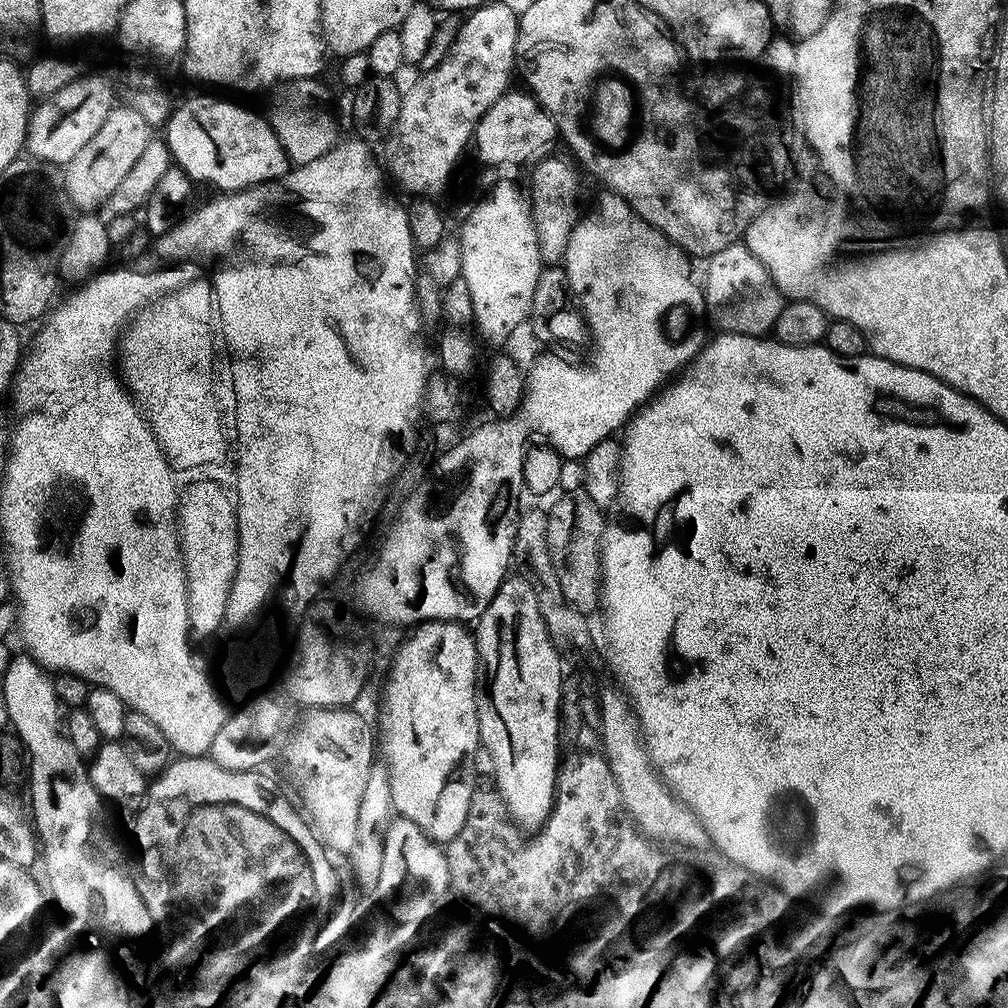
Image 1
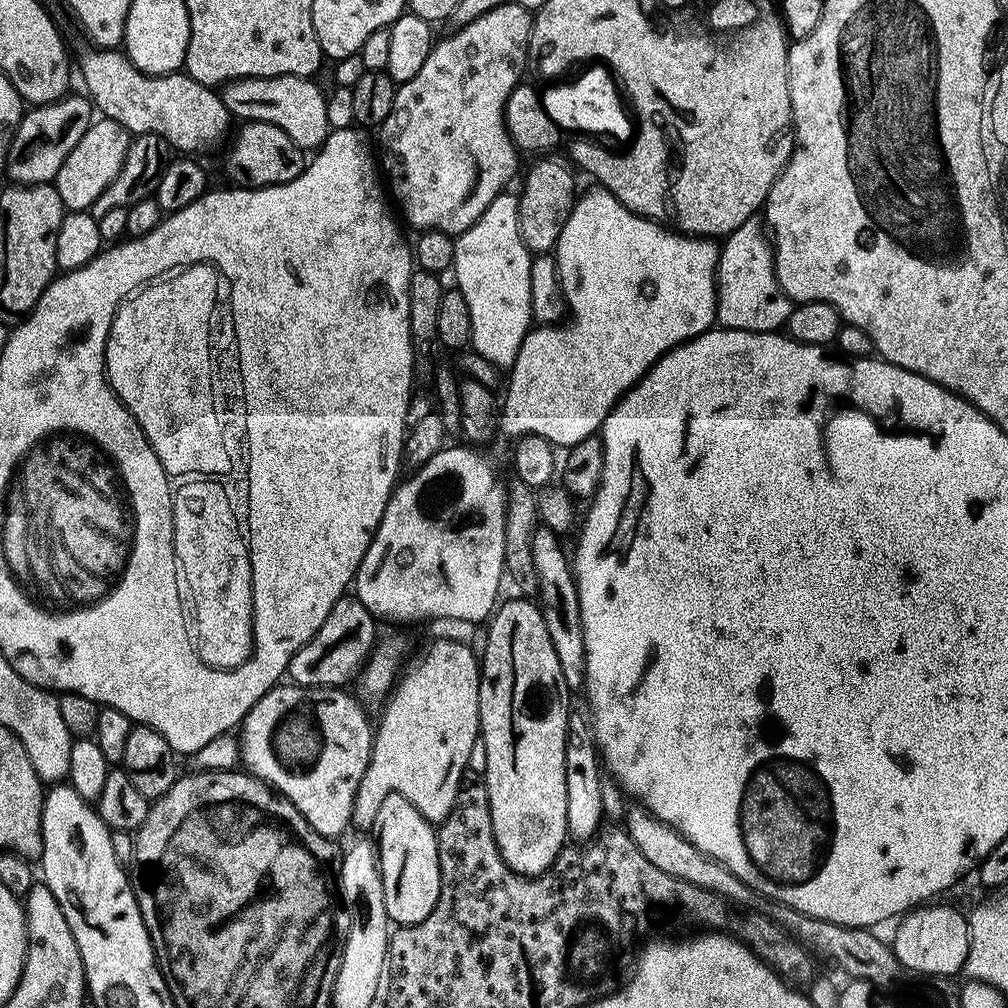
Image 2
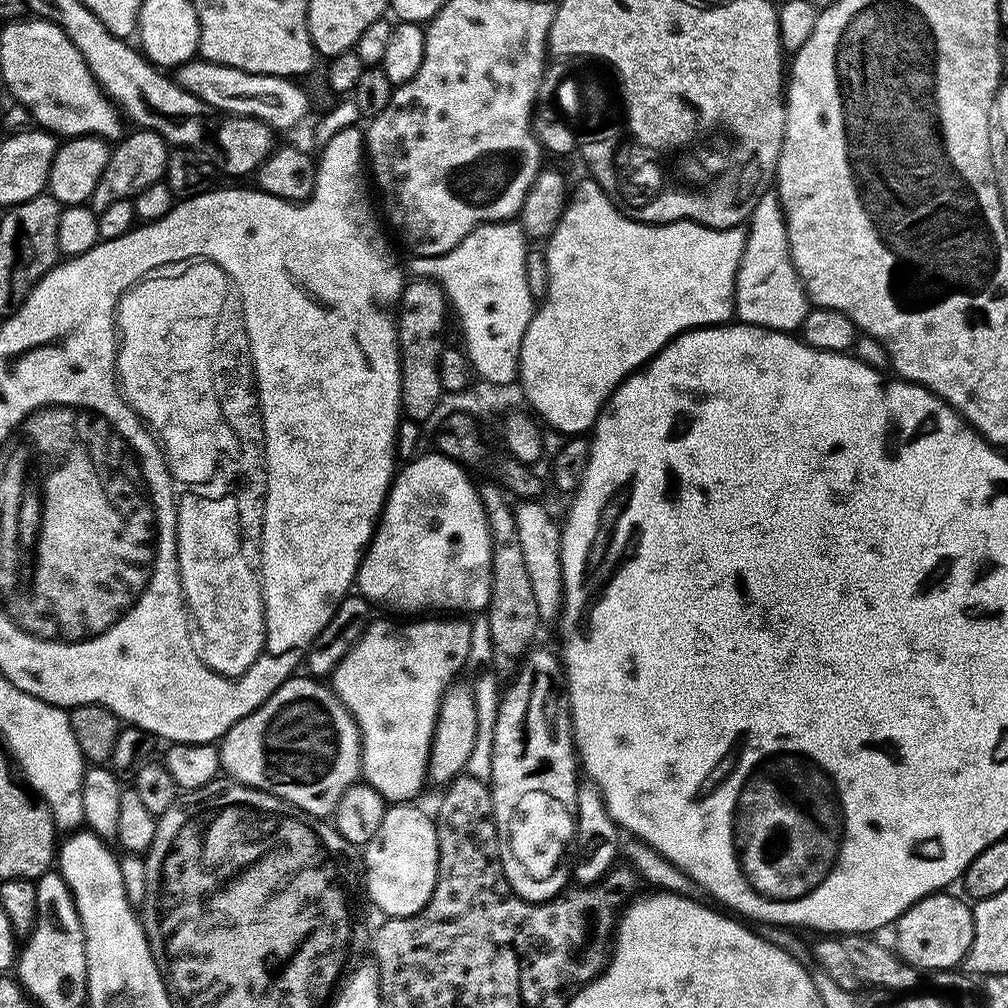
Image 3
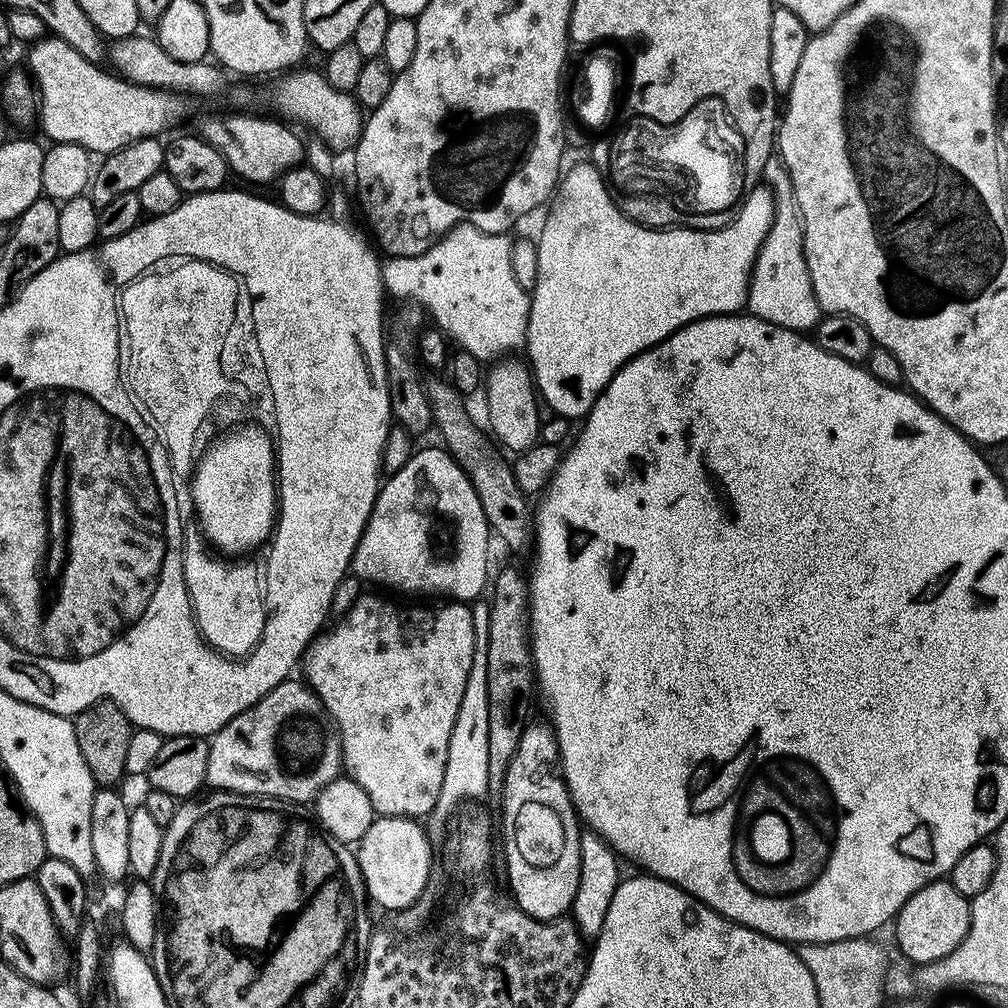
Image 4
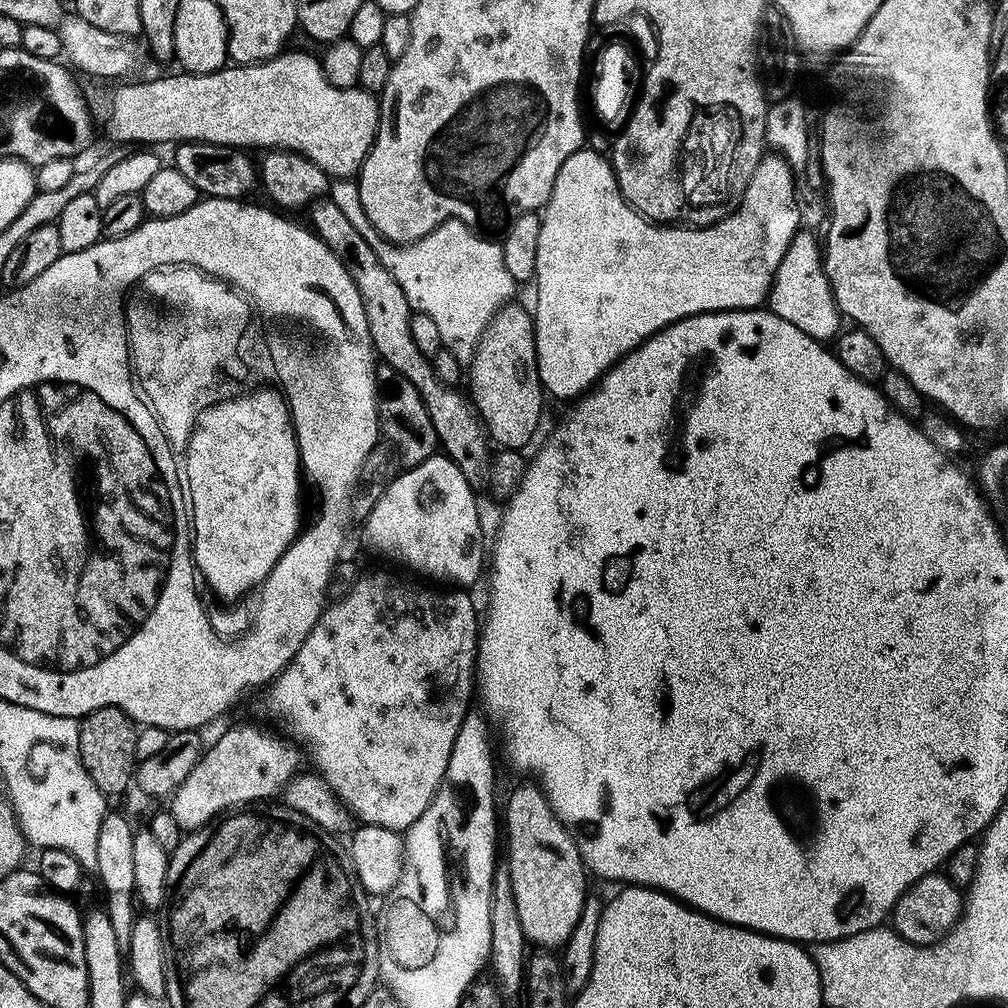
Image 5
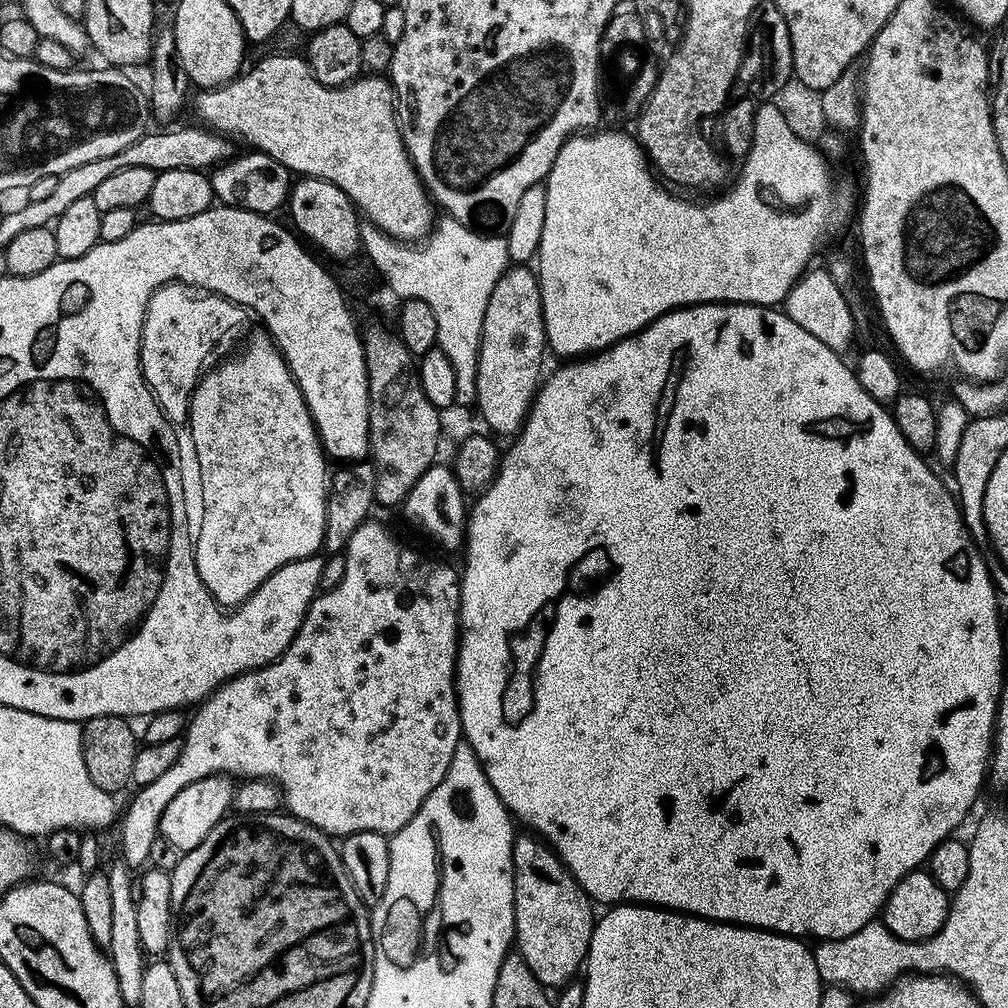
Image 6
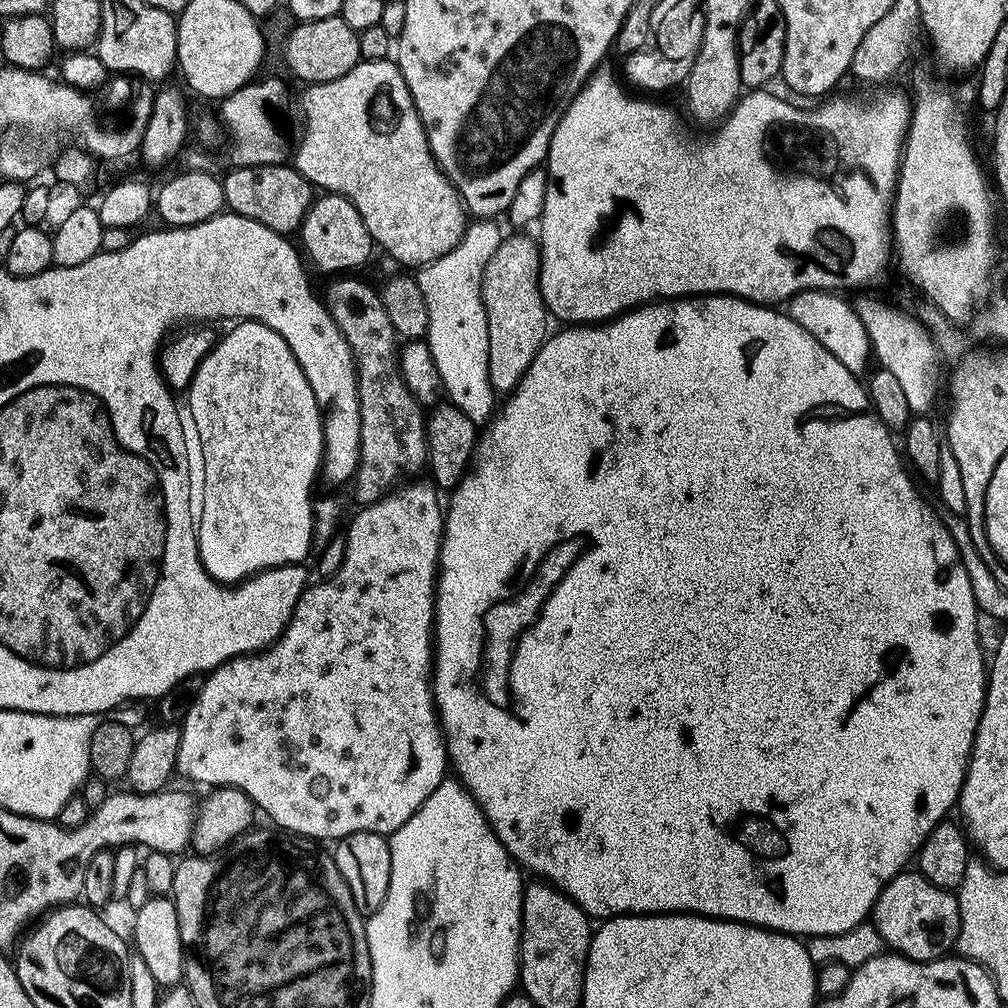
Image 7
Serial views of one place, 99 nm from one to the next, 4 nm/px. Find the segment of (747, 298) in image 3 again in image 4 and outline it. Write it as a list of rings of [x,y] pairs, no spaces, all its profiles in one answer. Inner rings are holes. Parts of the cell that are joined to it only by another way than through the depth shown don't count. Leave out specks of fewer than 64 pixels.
[[[772,155],[766,162],[762,180],[772,190],[772,196],[776,199],[776,209],[774,222],[752,267],[746,308],[751,315],[757,316],[760,320],[789,328],[791,332],[804,334],[815,329],[822,319],[820,303],[814,294],[810,270],[806,266],[804,219],[796,201],[792,179],[779,155]]]

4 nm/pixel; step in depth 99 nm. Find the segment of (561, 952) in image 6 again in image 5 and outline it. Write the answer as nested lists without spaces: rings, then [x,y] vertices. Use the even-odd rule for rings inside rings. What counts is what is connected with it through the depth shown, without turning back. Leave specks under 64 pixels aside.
[[[535,783],[524,784],[516,788],[508,796],[508,805],[502,808],[502,824],[508,827],[508,861],[506,867],[508,877],[514,890],[514,902],[518,902],[518,922],[522,922],[524,939],[529,945],[540,950],[563,949],[578,925],[582,914],[586,892],[584,892],[584,876],[586,869],[584,859],[572,840],[572,833],[565,828],[552,812],[544,798],[543,792]]]

